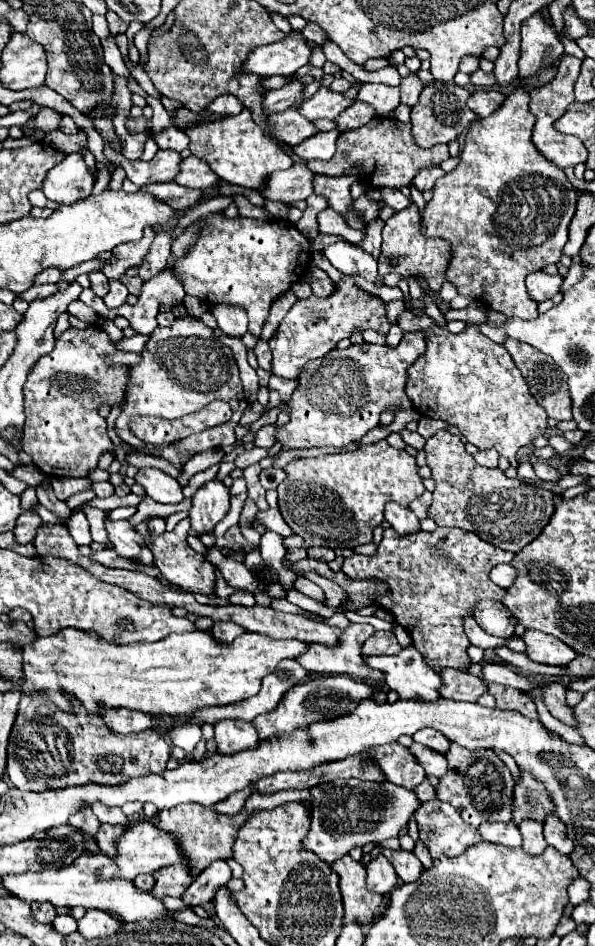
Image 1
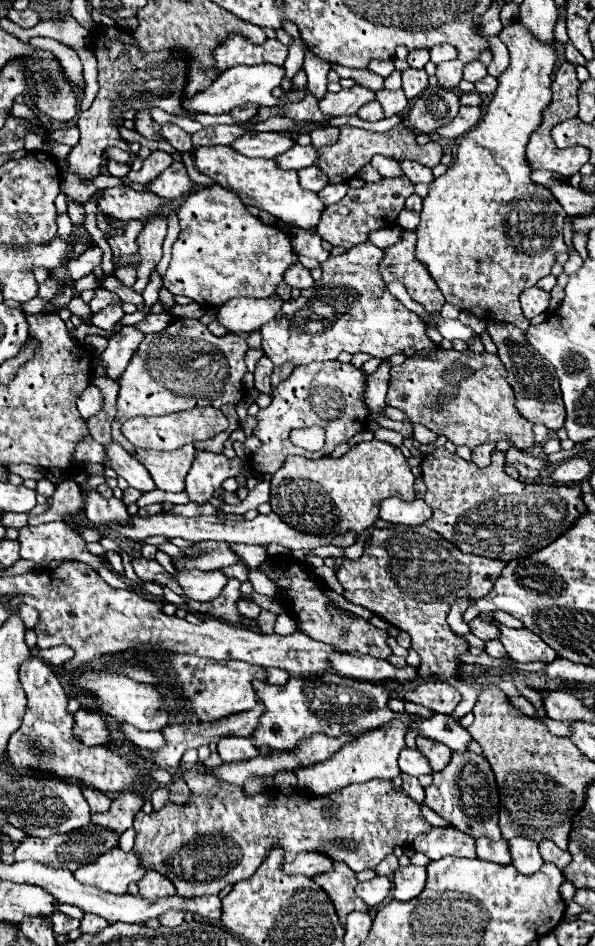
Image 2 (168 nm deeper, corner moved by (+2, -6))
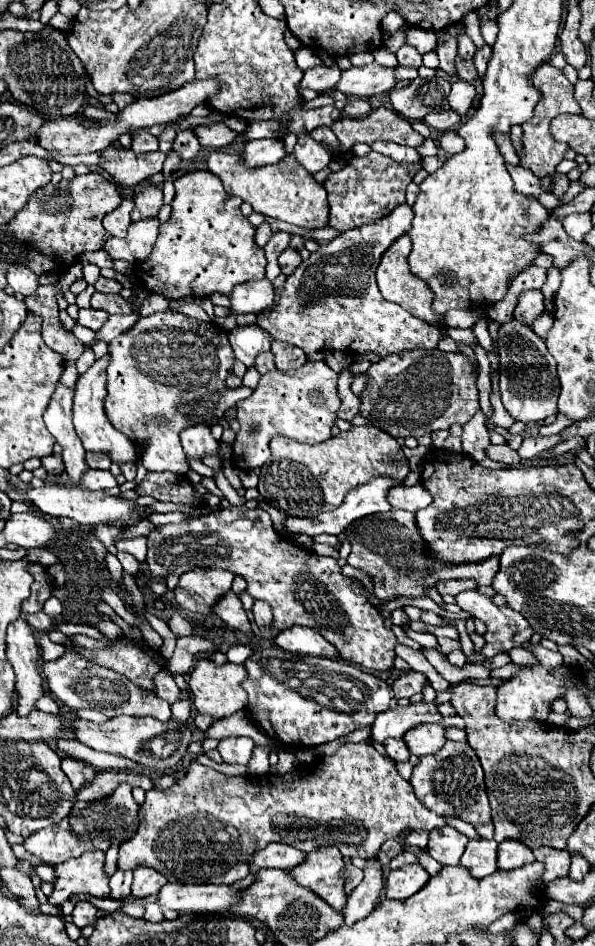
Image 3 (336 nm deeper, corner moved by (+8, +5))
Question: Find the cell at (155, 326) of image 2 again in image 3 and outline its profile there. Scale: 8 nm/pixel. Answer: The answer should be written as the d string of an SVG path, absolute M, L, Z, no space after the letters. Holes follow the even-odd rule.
M131 313L131 315L111 315L111 317L107 319L107 323L103 325L103 329L99 329L99 331L95 333L93 343L97 343L97 341L111 343L117 335L125 333L127 329L131 329L131 325L135 325L137 319L139 319L139 313Z

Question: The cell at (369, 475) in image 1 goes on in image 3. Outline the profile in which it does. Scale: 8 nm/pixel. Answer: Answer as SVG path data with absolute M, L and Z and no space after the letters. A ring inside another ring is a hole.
M363 425L351 427L317 445L305 445L289 437L273 437L271 459L261 467L257 489L271 507L289 517L315 517L325 507L339 507L353 487L379 475L391 475L403 481L409 475L409 463L391 435L373 425Z

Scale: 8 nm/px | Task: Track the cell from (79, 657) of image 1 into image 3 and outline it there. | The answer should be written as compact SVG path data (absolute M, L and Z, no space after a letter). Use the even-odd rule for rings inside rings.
M203 659L195 665L191 677L189 677L189 691L193 695L195 709L201 709L201 715L211 715L215 719L231 717L233 713L245 709L247 705L247 693L241 689L241 681L247 677L247 671L243 665L225 663L223 667L215 667L209 659Z

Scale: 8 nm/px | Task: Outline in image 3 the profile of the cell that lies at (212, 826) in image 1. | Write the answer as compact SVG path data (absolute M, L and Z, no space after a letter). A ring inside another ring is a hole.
M363 741L363 743L345 743L341 745L333 755L329 757L323 757L323 761L317 761L317 763L311 763L307 767L299 765L295 767L293 771L289 771L287 775L265 775L265 777L227 777L219 771L213 771L209 767L203 767L199 765L197 761L193 761L185 773L183 779L179 779L173 787L169 789L151 789L147 791L145 795L145 803L141 805L141 823L139 823L139 829L135 833L135 837L131 837L127 843L121 843L119 845L119 859L117 859L117 869L119 871L133 871L135 867L151 867L159 873L163 873L169 881L207 881L207 883L235 883L235 881L241 881L249 875L249 859L255 851L263 849L265 845L269 843L287 843L303 853L309 853L309 851L315 851L317 847L325 847L325 845L337 845L337 849L343 853L343 857L363 857L363 859L369 859L369 857L375 857L379 847L383 845L383 841L387 839L397 839L401 835L401 831L405 829L413 829L413 831L419 831L419 829L437 829L437 827L445 827L447 825L447 819L437 815L435 811L429 811L413 793L411 789L411 783L405 781L397 769L395 769L395 763L387 757L387 755L381 755L371 741Z

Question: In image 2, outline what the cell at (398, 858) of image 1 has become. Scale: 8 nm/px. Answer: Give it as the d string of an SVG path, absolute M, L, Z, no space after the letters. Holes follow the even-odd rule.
M401 866L393 874L393 898L395 900L411 900L425 888L427 872L421 866Z

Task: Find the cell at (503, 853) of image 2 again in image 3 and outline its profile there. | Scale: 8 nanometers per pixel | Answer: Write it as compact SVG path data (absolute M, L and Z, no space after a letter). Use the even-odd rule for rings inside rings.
M469 841L463 857L461 857L461 865L465 869L469 869L469 873L475 879L483 879L491 873L497 871L497 863L495 863L495 853L497 853L497 843L495 841Z

